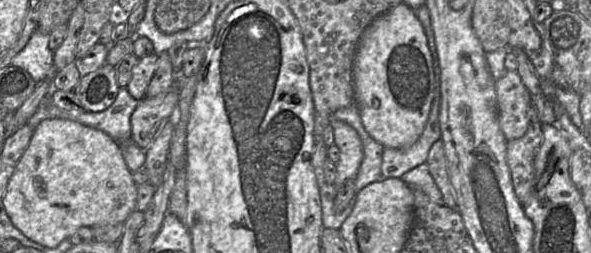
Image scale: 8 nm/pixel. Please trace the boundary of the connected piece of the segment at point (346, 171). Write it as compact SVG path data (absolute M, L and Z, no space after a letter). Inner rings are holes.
M331 120L330 124L334 131L334 144L340 150L334 183L338 191L347 179L356 177L363 159L363 148L357 131L349 124L339 120Z

